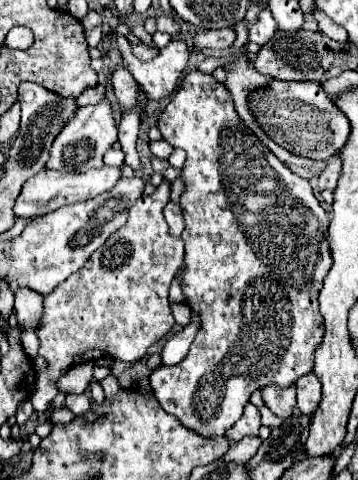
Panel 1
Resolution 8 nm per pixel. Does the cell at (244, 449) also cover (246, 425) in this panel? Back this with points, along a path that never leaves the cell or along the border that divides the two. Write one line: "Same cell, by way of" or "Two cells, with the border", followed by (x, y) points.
Two cells, with the border (230, 443), (238, 442), (239, 440), (242, 440), (244, 437), (247, 436), (259, 435)

